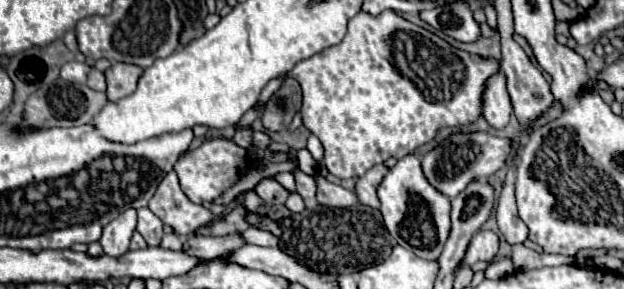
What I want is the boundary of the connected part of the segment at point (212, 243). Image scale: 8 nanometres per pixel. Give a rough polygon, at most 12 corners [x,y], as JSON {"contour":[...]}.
{"contour":[[241,232],[227,236],[191,236],[187,254],[217,258],[245,244]]}

